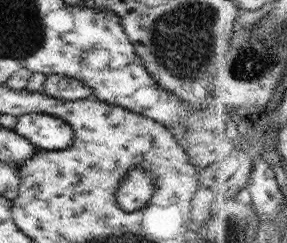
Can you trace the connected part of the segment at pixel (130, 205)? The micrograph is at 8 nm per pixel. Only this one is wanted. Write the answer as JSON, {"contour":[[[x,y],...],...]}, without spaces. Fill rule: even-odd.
{"contour":[[[132,169],[128,175],[120,181],[120,187],[116,193],[116,200],[120,209],[132,213],[143,209],[154,194],[154,177],[152,173],[144,169]]]}

